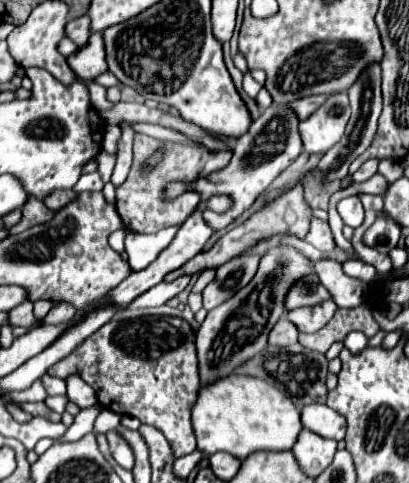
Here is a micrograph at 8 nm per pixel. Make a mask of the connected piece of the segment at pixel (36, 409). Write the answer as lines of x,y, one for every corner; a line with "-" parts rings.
21,403
21,407
31,413
31,415
39,415
39,417
45,417
49,421
61,421
61,415
51,411
45,403

